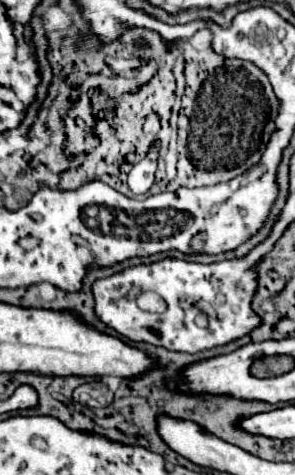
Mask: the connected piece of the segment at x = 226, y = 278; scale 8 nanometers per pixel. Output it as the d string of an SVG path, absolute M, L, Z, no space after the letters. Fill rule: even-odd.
M241 257L241 261L233 259L203 265L181 259L163 259L159 261L159 273L155 273L149 265L129 267L93 283L93 295L97 303L95 313L105 325L131 341L145 341L183 353L213 349L231 343L259 327L259 315L251 309L253 295L257 293L257 265L253 265L253 269L241 269L241 265L249 265L249 261ZM143 291L155 291L165 299L167 309L163 315L147 313L137 307L135 299ZM197 309L209 317L209 325L205 329L195 325Z

